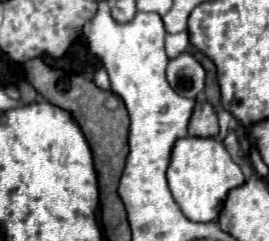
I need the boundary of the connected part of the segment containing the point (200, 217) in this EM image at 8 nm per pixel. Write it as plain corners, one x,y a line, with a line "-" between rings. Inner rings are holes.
179,138
171,152
171,162
167,168
167,182
171,194
183,214
195,222
211,222
217,220
219,210
223,208
225,196
231,188
241,186
245,182
245,174
231,160
219,138

